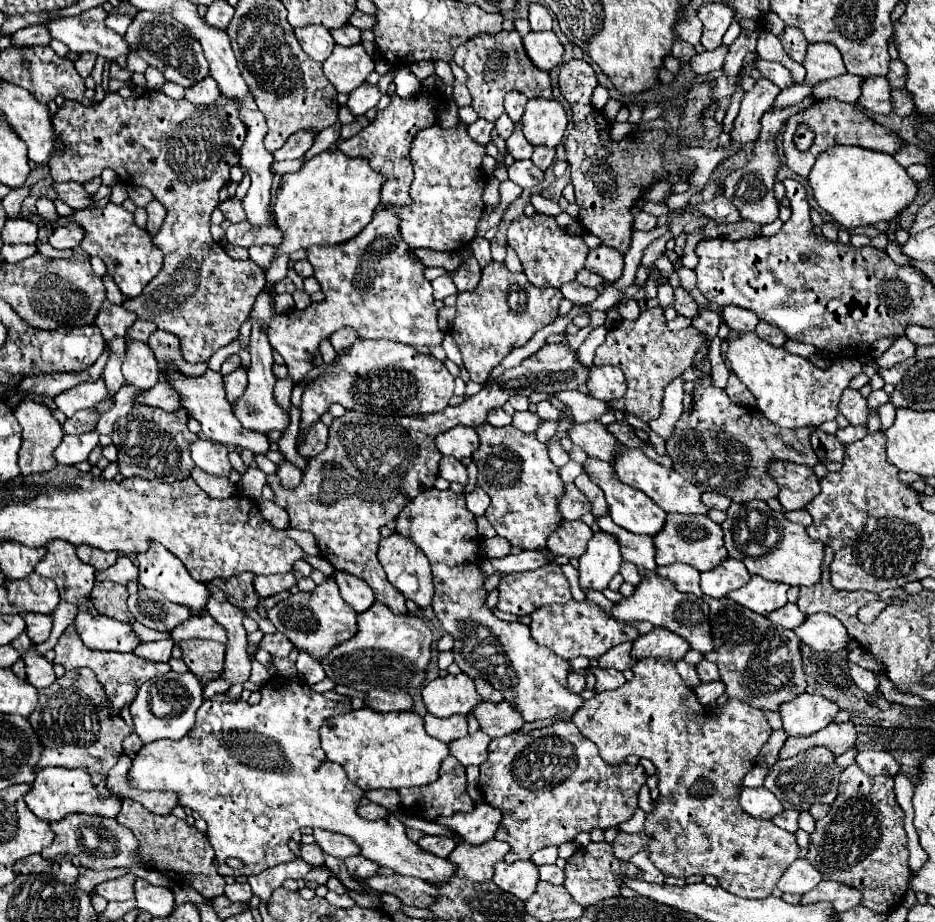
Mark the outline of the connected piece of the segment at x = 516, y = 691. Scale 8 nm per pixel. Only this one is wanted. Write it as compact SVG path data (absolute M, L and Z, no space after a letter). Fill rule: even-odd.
M430 488L418 494L396 518L396 530L414 540L416 546L422 548L426 558L432 566L432 580L434 580L434 612L440 624L448 634L454 636L454 662L460 670L468 676L480 676L488 680L496 690L500 690L510 704L514 704L526 722L558 718L558 720L572 720L576 710L584 704L584 700L570 692L566 686L566 678L570 674L570 664L550 652L548 648L536 644L530 636L530 628L520 622L504 622L492 614L492 610L484 604L486 590L484 590L484 576L478 572L480 564L480 536L476 532L474 514L464 504L464 494L454 494L452 490L436 490Z

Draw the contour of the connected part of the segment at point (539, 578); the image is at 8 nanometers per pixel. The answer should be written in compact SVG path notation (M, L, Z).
M544 564L542 568L536 568L536 570L530 570L530 572L516 572L516 574L502 576L500 584L498 584L498 604L496 604L496 608L502 610L502 612L524 616L524 614L532 614L540 606L566 604L568 600L572 600L568 578L560 570L560 566Z

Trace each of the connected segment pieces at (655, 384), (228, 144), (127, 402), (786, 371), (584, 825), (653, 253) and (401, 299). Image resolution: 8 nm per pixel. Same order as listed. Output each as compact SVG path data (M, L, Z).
M662 306L640 312L640 316L632 322L622 320L618 326L608 330L604 344L598 346L594 356L596 366L604 366L604 364L618 366L626 376L626 386L628 386L626 394L620 400L608 402L608 406L620 412L634 414L644 422L658 418L662 412L664 386L672 378L682 376L682 372L692 366L692 360L700 346L702 346L702 336L696 328L684 328L678 332L668 330Z
M146 90L138 98L122 98L118 92L110 92L98 106L84 106L80 102L66 100L54 114L52 124L66 144L66 152L56 154L48 162L54 182L74 180L84 184L100 176L104 168L110 168L126 186L148 188L168 210L164 224L152 238L152 244L164 254L164 266L140 296L126 298L124 308L136 312L140 320L152 320L160 330L178 336L182 356L188 362L208 362L218 348L228 346L238 338L242 322L252 310L256 296L266 286L264 272L258 264L252 260L232 260L210 234L210 214L220 202L220 188L230 182L228 170L238 162L240 144L246 134L242 120L238 120L238 108L234 108L226 96L220 96L212 106L194 108L186 100L172 100L164 92L156 90Z
M124 384L124 386L118 390L118 394L114 396L114 406L112 406L110 410L116 410L116 412L118 412L118 418L126 416L126 414L128 414L128 408L134 406L134 396L138 396L138 394L142 394L142 392L144 392L144 390L138 390L138 388L130 386L130 384Z
M756 332L742 334L736 340L728 338L728 354L726 356L732 362L732 372L742 380L742 384L746 384L746 388L756 398L758 412L762 412L764 418L768 418L772 424L778 424L780 428L804 428L804 426L818 428L822 422L834 420L838 416L838 400L840 400L842 390L850 384L850 380L856 374L862 372L862 364L856 358L848 358L848 356L838 358L828 370L820 370L802 356L794 356L794 354L786 352L784 348L770 346L768 342L760 340L756 336Z
M554 722L550 726L530 730L528 734L510 734L494 738L488 748L488 760L480 766L480 788L490 806L502 812L502 822L496 832L498 840L508 842L512 848L506 862L530 860L530 856L546 846L560 846L574 840L580 832L594 828L618 828L638 808L638 790L646 782L646 772L640 764L606 764L592 740L580 734L574 722Z
M668 232L668 234L664 234L664 236L660 236L658 240L654 240L646 250L644 250L644 256L642 256L642 264L646 266L646 268L650 268L650 264L666 250L666 242L672 238L672 234Z
M380 208L372 222L346 244L312 246L306 260L314 266L326 300L310 304L306 310L291 310L274 316L266 326L268 342L286 362L292 380L302 380L312 370L314 352L324 338L338 328L350 326L360 338L386 338L408 346L440 346L444 332L438 328L432 286L422 276L424 264L418 262L398 236L398 218Z

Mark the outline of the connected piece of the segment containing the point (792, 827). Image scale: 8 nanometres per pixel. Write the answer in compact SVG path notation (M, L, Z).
M784 810L782 814L778 814L772 822L784 830L790 830L790 832L796 832L798 830L798 812L796 810Z

